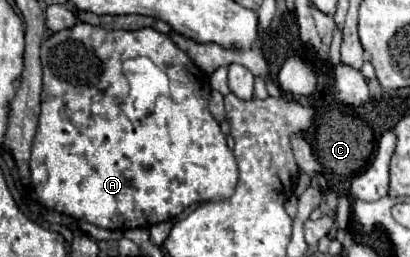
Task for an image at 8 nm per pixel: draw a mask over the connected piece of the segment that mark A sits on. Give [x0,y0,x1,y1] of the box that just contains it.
[30,22,238,230]

